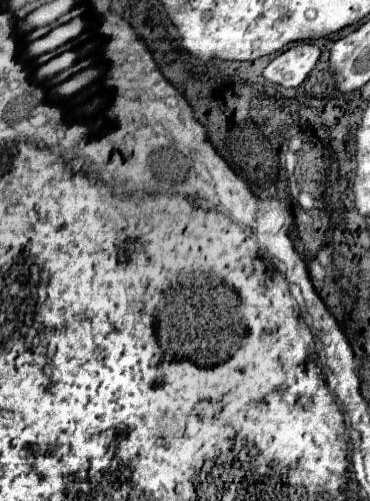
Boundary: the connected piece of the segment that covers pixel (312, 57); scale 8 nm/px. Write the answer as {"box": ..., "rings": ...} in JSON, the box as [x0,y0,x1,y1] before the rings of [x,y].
{"box":[264,41,320,87],"rings":[[[298,41],[274,57],[264,69],[264,77],[282,87],[298,87],[320,59],[320,47]]]}

